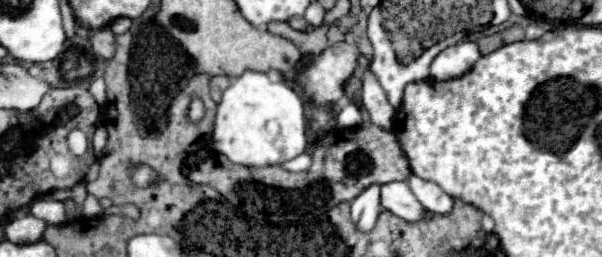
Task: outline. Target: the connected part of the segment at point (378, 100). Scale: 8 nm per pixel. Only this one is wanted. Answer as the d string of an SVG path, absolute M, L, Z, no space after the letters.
M362 53L358 55L358 67L362 69L362 103L368 109L372 123L384 131L392 131L394 107L390 105L384 89L378 85L374 73L370 73L370 61Z

